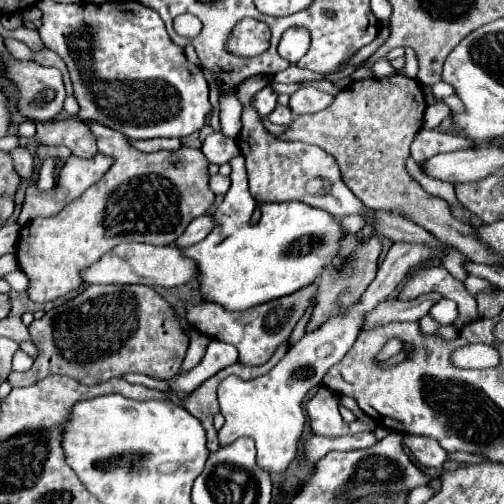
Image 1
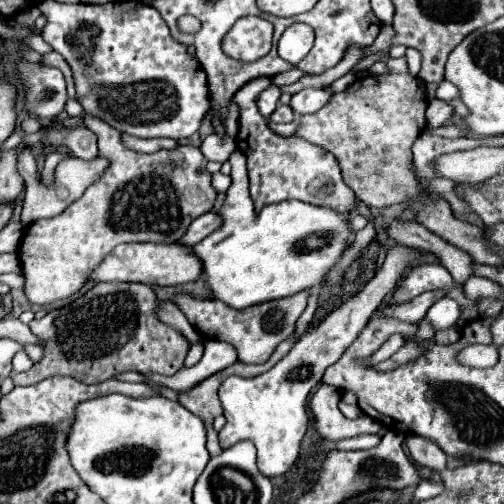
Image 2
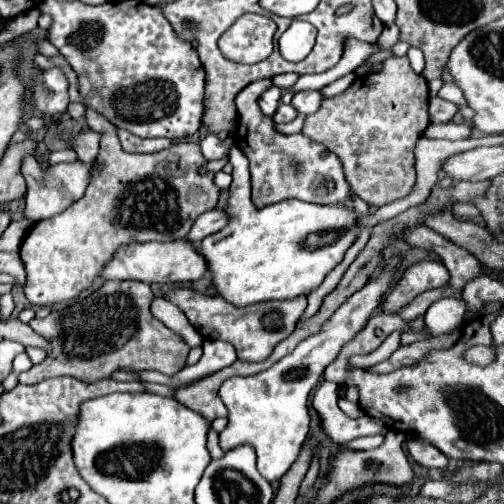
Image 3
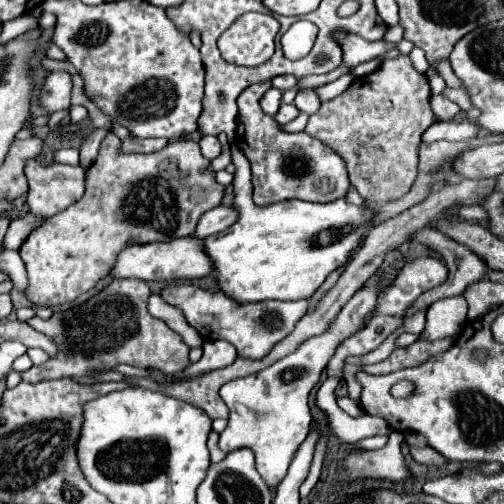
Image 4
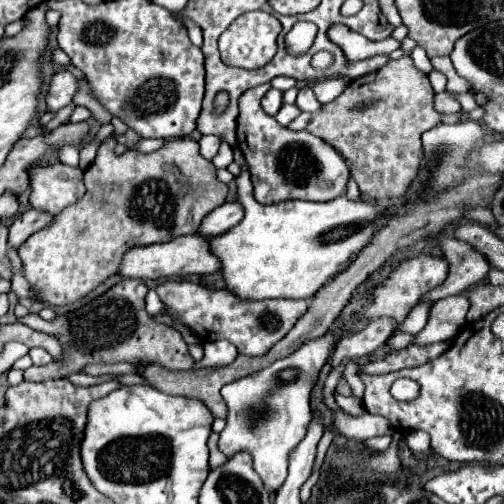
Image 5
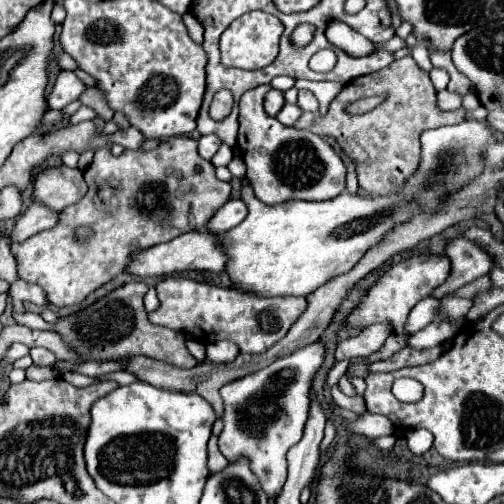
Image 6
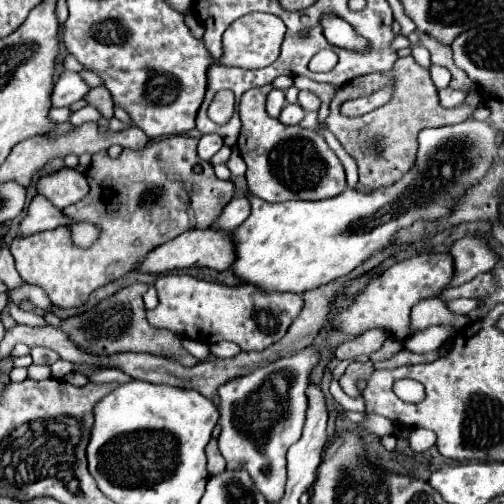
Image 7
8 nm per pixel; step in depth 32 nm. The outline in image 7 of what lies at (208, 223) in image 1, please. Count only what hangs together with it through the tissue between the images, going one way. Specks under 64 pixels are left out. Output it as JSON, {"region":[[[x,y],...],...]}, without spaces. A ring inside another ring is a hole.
{"region":[[[234,198],[222,212],[222,216],[214,222],[214,228],[220,230],[236,230],[246,218],[250,216],[250,200],[248,198]]]}

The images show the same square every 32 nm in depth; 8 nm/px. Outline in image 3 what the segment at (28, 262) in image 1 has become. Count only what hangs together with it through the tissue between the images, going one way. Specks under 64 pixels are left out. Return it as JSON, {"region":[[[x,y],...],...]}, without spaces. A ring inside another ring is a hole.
{"region":[[[94,108],[86,110],[86,122],[92,130],[102,132],[98,166],[92,172],[86,194],[68,206],[64,212],[40,220],[24,238],[20,248],[20,258],[28,272],[28,282],[24,288],[26,298],[32,304],[56,304],[64,300],[76,298],[82,290],[90,288],[92,282],[100,276],[102,264],[108,264],[116,250],[130,242],[170,242],[178,238],[186,238],[192,228],[192,222],[206,212],[212,210],[220,198],[220,188],[214,184],[214,174],[204,172],[208,160],[204,160],[200,146],[194,142],[174,142],[172,148],[154,152],[154,154],[130,154],[124,152],[120,140],[116,136],[116,128],[104,120]]]}

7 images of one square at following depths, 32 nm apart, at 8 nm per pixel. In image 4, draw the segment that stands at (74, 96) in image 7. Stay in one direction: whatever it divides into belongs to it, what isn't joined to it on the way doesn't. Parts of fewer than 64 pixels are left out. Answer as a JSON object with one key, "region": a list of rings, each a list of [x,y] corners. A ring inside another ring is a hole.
{"region":[[[58,70],[58,72],[50,72],[44,90],[40,94],[40,100],[46,112],[52,114],[70,106],[70,94],[72,94],[72,78],[68,72]]]}

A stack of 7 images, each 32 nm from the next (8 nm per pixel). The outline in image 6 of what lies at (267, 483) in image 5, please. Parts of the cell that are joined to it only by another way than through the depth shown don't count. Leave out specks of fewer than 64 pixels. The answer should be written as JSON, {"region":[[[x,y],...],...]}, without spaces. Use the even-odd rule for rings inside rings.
{"region":[[[314,342],[298,352],[278,358],[274,364],[256,370],[240,380],[232,380],[220,388],[224,400],[222,434],[218,438],[220,452],[230,464],[240,458],[248,458],[252,474],[260,480],[260,488],[268,498],[278,498],[286,480],[286,452],[302,438],[304,424],[310,408],[310,386],[314,372],[320,368],[324,346]]]}

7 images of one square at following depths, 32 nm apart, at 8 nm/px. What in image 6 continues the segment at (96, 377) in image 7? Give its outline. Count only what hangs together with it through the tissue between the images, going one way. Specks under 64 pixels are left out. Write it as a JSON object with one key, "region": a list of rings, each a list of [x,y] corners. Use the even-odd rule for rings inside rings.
{"region":[[[126,371],[107,373],[99,376],[98,380],[99,381],[113,380],[118,382],[120,386],[128,385],[135,381],[139,381],[138,378],[136,378],[133,374],[130,374]]]}

